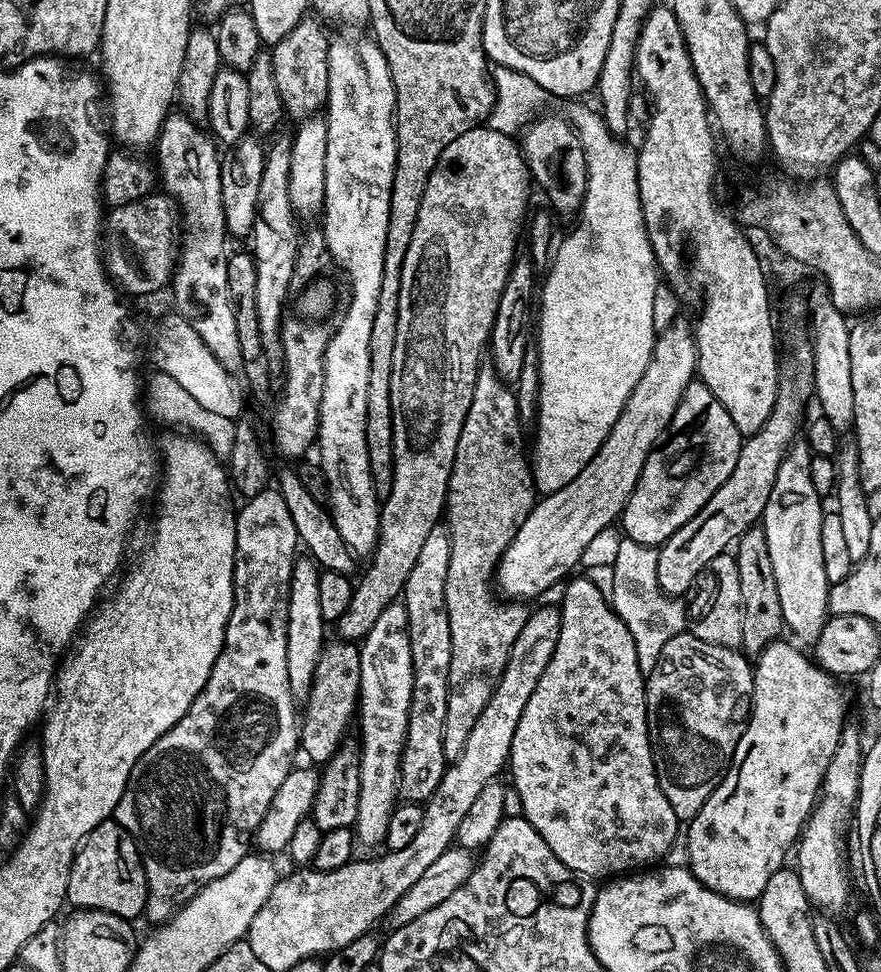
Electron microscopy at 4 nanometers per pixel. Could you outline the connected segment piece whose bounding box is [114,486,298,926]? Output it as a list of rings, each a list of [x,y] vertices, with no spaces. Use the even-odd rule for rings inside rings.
[[[265,487],[264,491],[257,496],[247,497],[243,501],[244,509],[241,507],[236,513],[236,562],[232,565],[232,586],[234,595],[232,598],[232,613],[226,626],[224,635],[224,645],[210,670],[210,678],[206,678],[206,686],[194,698],[190,710],[182,714],[182,718],[134,766],[130,778],[126,782],[126,790],[118,802],[114,819],[128,833],[132,835],[132,840],[140,847],[140,854],[146,870],[148,879],[148,907],[146,909],[147,919],[153,920],[153,925],[159,926],[165,920],[169,920],[176,913],[177,907],[189,900],[195,892],[199,892],[205,884],[214,882],[222,878],[222,874],[230,874],[242,858],[249,855],[254,844],[254,837],[274,794],[278,794],[278,786],[286,778],[286,774],[294,767],[292,755],[298,752],[298,710],[294,705],[292,691],[286,674],[286,630],[288,629],[288,587],[292,577],[292,565],[297,559],[298,537],[294,526],[294,519],[290,516],[289,507],[286,506],[286,499],[277,491],[275,487]]]

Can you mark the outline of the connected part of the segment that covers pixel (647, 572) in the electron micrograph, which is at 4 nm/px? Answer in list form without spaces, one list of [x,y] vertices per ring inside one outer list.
[[[627,538],[621,539],[621,541],[616,548],[616,561],[612,564],[610,603],[614,611],[622,618],[622,622],[626,622],[626,626],[634,638],[634,650],[638,651],[639,670],[646,678],[653,672],[654,666],[660,660],[662,646],[666,646],[666,642],[670,642],[670,638],[674,638],[679,632],[685,631],[686,608],[679,599],[667,596],[658,586],[657,549],[653,545],[634,542]]]

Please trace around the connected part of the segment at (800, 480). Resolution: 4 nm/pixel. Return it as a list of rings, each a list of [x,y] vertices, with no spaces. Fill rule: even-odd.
[[[797,442],[782,458],[782,466],[778,466],[778,478],[774,478],[774,490],[770,490],[770,502],[766,502],[766,510],[762,517],[762,527],[766,534],[766,542],[770,550],[770,562],[774,566],[774,582],[778,582],[778,598],[782,602],[782,618],[787,631],[797,636],[797,641],[805,640],[808,646],[815,645],[822,634],[824,624],[829,618],[828,589],[826,566],[822,554],[822,522],[826,515],[822,497],[814,490],[814,481],[810,479],[813,451],[807,443]]]

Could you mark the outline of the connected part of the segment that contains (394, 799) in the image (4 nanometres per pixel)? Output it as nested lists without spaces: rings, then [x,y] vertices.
[[[393,602],[378,614],[374,626],[364,635],[360,650],[360,698],[358,701],[358,724],[360,720],[360,785],[358,786],[358,814],[354,825],[354,836],[366,847],[384,844],[392,809],[398,803],[398,777],[400,756],[404,753],[404,739],[408,733],[410,698],[414,690],[414,670],[410,658],[410,634],[408,615],[403,603]]]

